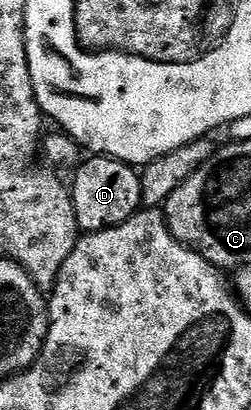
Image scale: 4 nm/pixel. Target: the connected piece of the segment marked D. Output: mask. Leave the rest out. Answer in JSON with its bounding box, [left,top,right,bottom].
[70,156,143,231]

